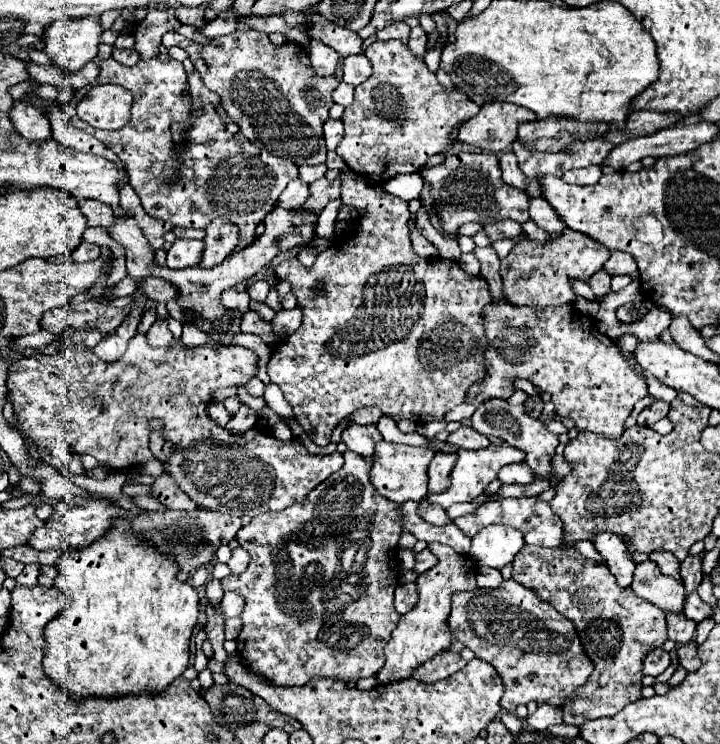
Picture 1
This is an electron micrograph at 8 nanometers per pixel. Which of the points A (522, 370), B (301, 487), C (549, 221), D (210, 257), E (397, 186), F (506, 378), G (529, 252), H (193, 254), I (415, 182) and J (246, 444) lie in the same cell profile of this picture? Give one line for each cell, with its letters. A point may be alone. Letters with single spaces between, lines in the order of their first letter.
A F
B J
C
D
E I
G
H

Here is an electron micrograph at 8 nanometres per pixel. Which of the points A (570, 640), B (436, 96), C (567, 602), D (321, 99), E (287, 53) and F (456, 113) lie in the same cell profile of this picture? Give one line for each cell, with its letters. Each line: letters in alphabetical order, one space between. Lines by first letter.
A
B F
C
D E

